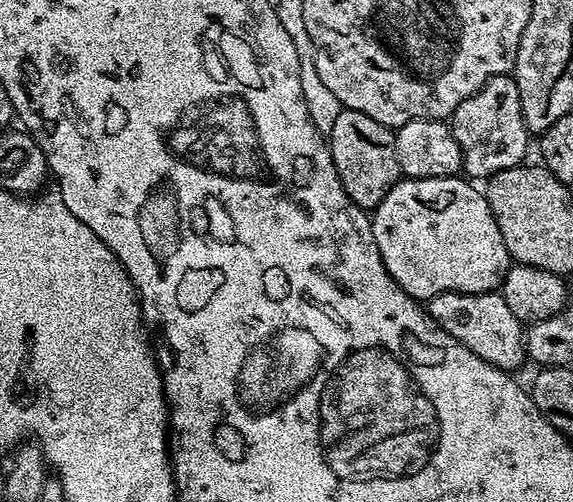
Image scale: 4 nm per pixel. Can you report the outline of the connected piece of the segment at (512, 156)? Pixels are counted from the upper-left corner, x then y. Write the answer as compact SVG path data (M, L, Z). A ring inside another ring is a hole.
M515 76L489 79L478 92L467 97L454 110L450 128L464 156L463 172L469 178L487 179L498 171L521 164L525 160L524 152L528 149L530 134L522 119L522 103Z

